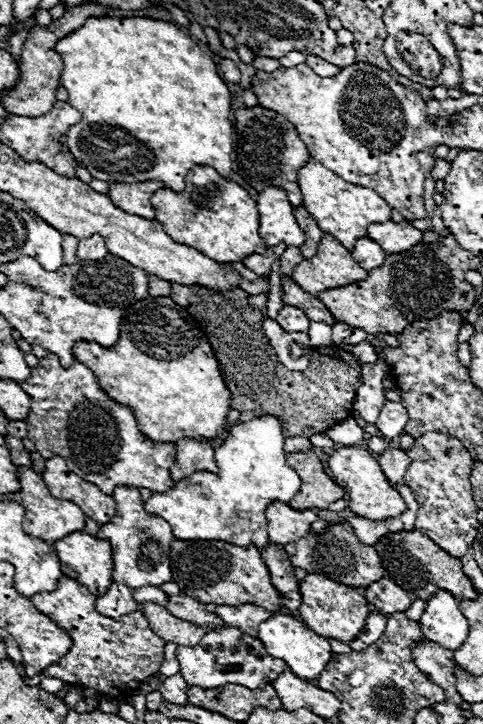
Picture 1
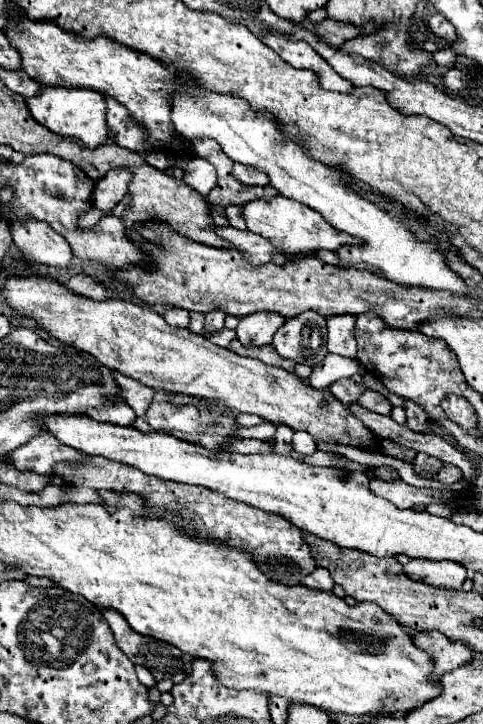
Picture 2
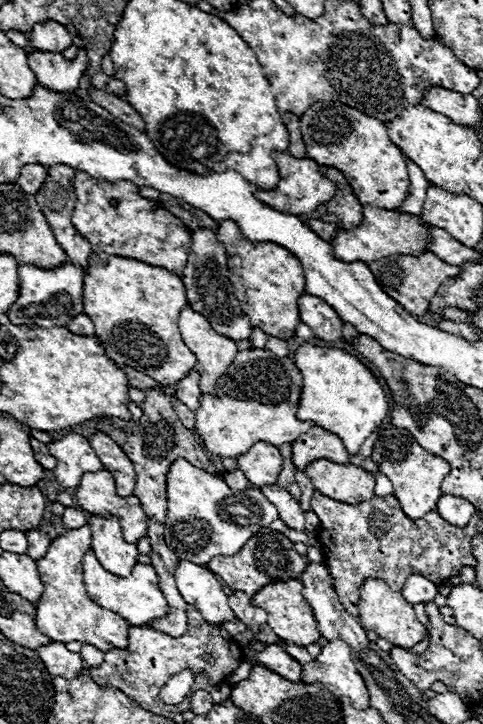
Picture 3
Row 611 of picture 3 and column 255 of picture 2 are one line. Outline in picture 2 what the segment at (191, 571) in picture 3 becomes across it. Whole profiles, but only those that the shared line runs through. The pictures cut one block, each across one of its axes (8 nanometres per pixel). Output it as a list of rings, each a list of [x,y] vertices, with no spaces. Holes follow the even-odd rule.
[[[280,194],[272,196],[272,198],[258,198],[258,200],[246,202],[240,208],[242,208],[242,216],[244,216],[248,230],[258,232],[262,236],[268,236],[286,254],[298,254],[298,252],[306,252],[306,250],[316,252],[318,248],[334,252],[344,244],[360,242],[360,240],[328,226],[328,222],[310,206],[300,204],[300,202],[286,198],[286,196],[280,196]]]

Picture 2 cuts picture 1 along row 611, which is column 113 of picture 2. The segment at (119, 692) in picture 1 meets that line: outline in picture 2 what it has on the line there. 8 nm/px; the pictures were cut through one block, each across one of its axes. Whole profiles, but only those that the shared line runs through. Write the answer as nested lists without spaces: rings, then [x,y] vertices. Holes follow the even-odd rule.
[[[14,10],[14,22],[8,20],[6,38],[18,50],[22,70],[30,78],[46,86],[90,88],[114,96],[150,132],[152,142],[162,142],[164,146],[172,144],[172,148],[180,152],[180,138],[170,117],[174,74],[154,58],[124,44],[116,44],[116,40],[108,36],[84,38],[60,28],[52,20],[30,20],[22,10]]]

